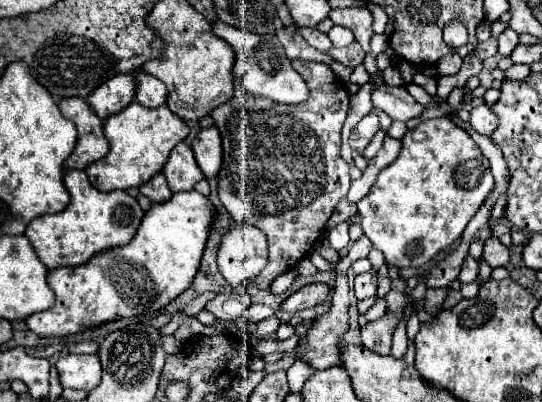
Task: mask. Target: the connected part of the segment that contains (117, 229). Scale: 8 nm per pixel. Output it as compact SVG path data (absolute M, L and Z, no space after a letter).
M67 170L63 178L71 202L59 214L37 216L29 222L25 236L35 248L39 260L51 270L59 266L81 266L89 262L97 252L129 244L135 236L145 212L127 192L99 192L93 188L83 170Z

